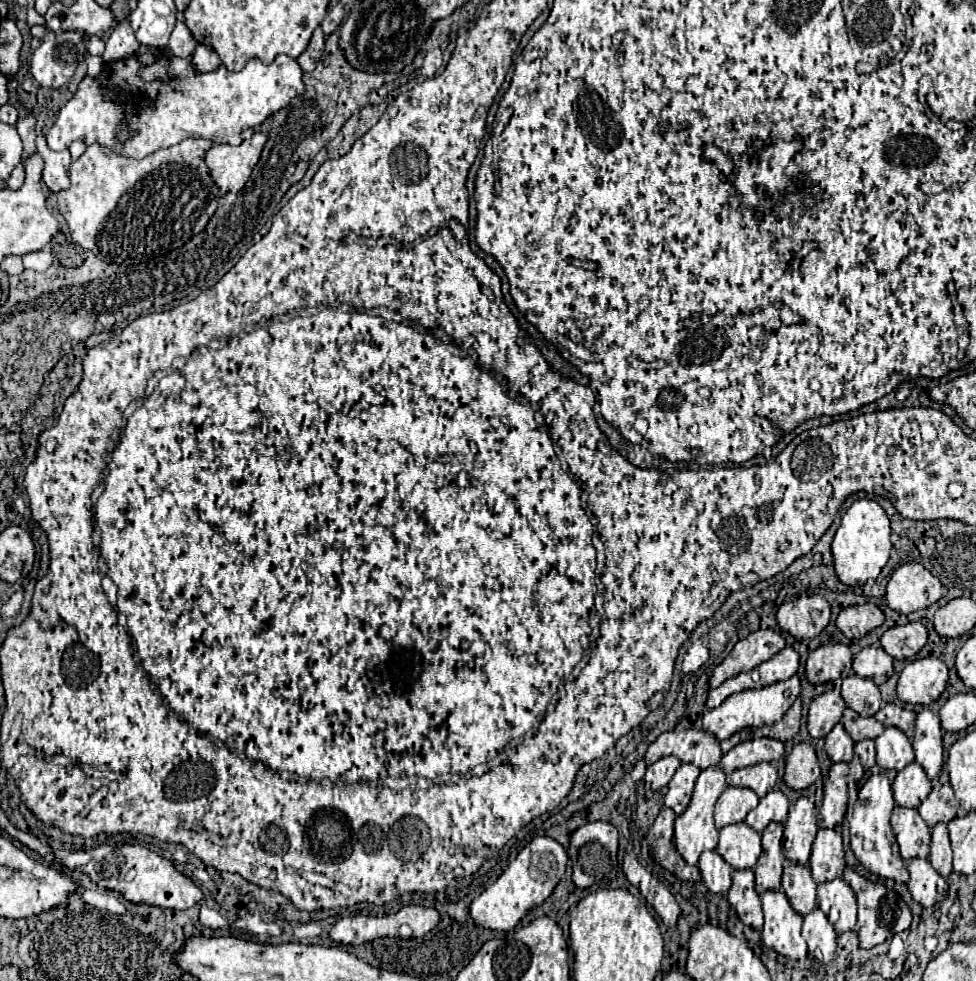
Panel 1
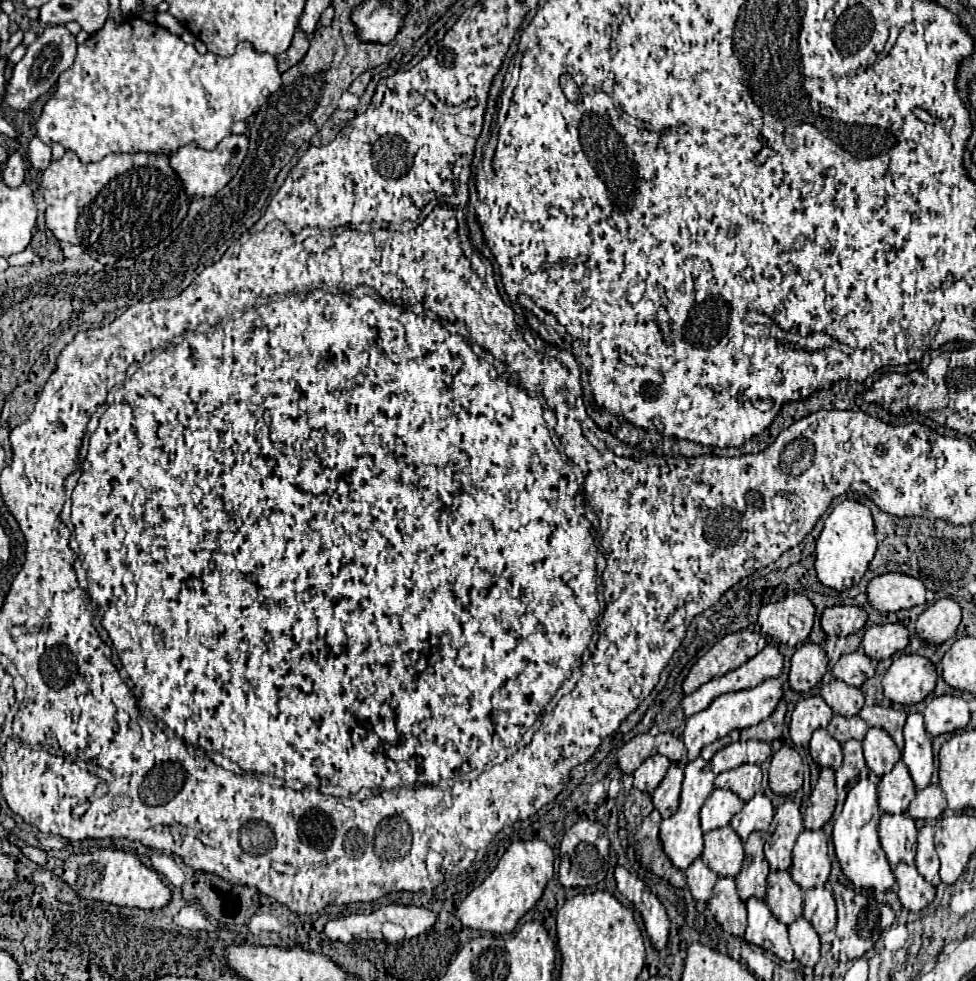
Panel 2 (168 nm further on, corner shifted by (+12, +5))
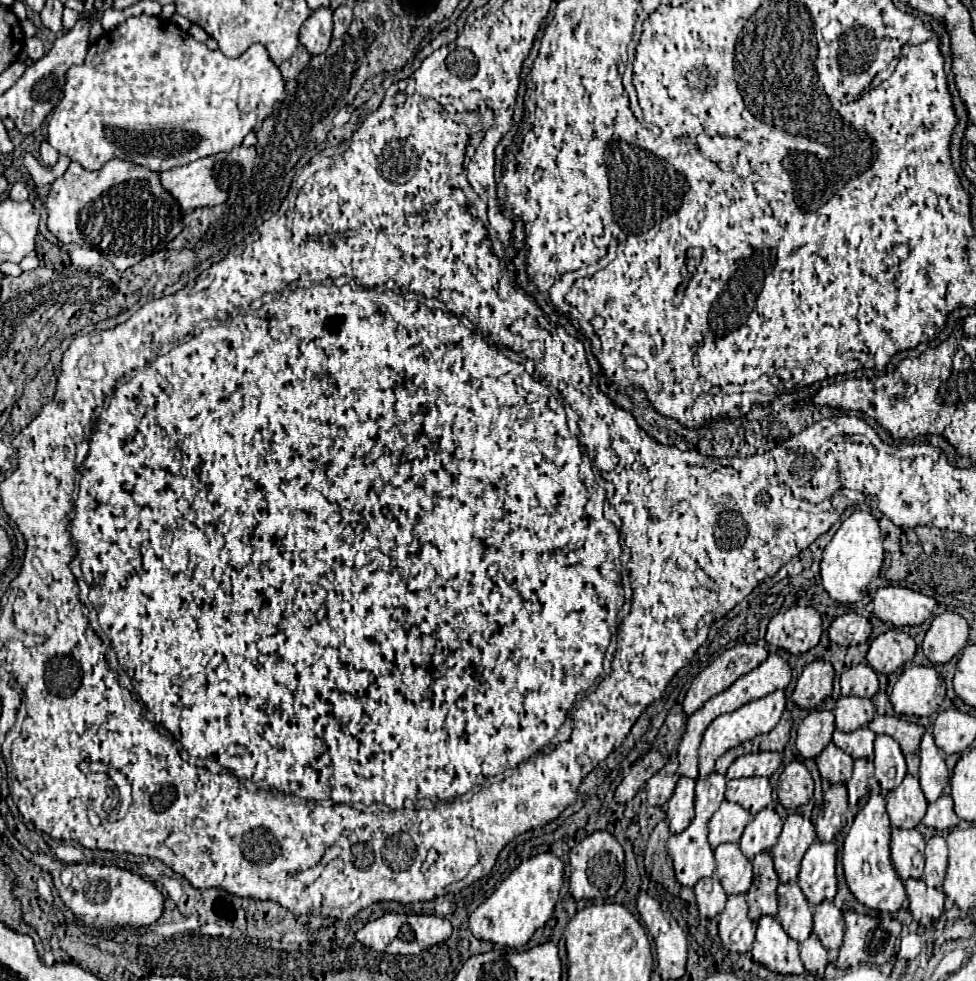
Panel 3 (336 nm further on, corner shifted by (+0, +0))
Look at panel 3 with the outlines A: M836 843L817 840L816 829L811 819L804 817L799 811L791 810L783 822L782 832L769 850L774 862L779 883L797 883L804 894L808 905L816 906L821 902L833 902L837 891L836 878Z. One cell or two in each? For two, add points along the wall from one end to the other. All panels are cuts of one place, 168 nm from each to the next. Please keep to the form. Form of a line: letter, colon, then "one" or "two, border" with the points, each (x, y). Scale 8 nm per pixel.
A: two, border (816, 839), (801, 858), (797, 882)

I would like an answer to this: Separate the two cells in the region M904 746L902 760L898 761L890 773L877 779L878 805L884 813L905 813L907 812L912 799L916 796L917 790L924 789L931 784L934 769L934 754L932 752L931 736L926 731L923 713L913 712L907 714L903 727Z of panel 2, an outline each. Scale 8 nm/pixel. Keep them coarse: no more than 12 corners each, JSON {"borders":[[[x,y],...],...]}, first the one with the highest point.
{"borders":[[[923,713],[907,714],[902,760],[917,790],[931,784],[931,736]],[[903,761],[877,779],[880,811],[907,812],[917,793]]]}

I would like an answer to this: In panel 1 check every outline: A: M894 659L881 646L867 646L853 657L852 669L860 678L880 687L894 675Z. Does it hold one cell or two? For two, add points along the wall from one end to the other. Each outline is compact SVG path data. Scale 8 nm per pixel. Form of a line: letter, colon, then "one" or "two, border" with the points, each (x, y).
A: one

